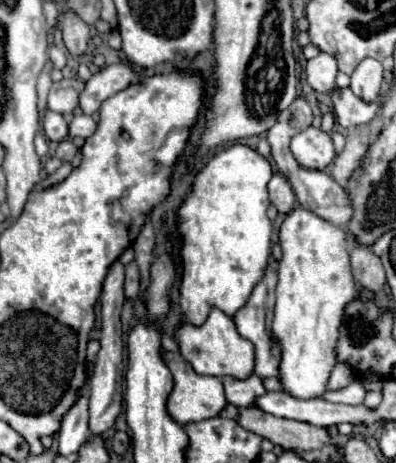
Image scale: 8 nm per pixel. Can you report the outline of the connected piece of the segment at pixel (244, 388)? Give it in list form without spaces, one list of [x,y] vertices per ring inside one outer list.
[[[251,376],[247,380],[235,380],[235,378],[223,378],[225,384],[225,396],[227,402],[235,404],[237,408],[251,408],[257,406],[257,398],[265,394],[265,386],[259,376]]]

